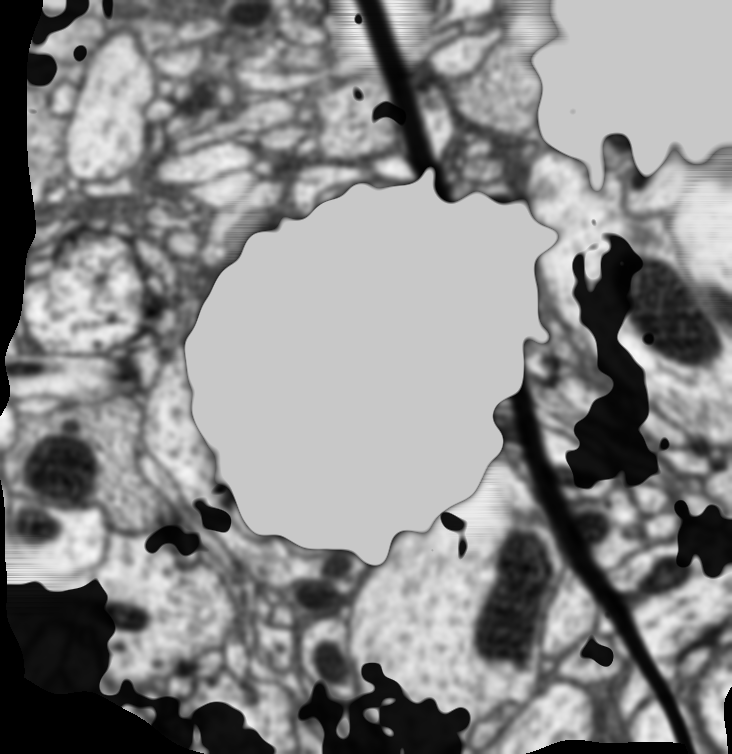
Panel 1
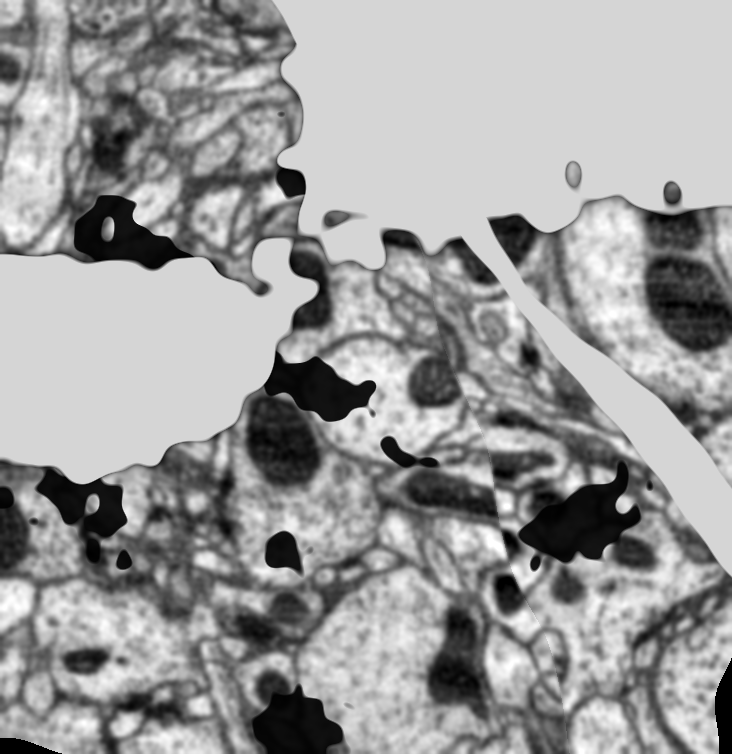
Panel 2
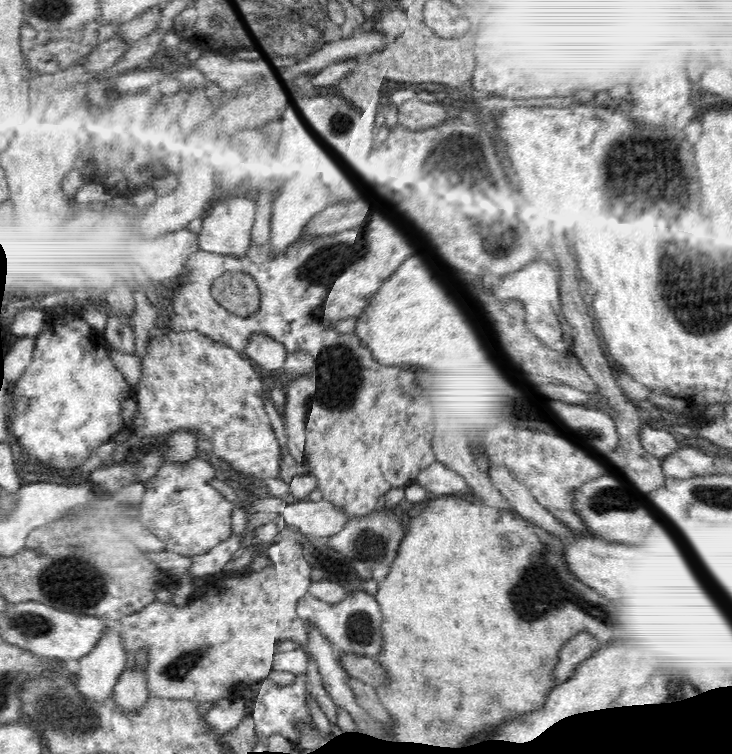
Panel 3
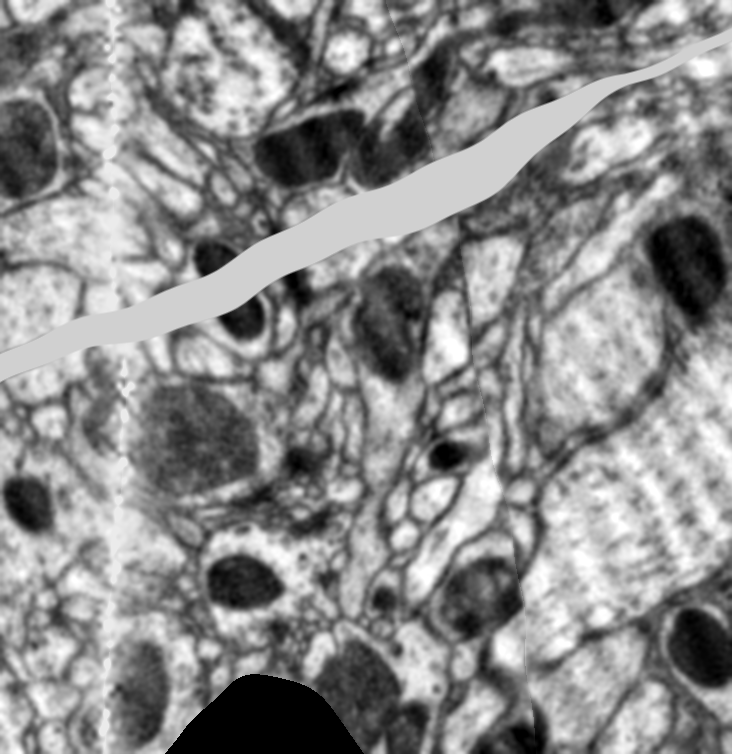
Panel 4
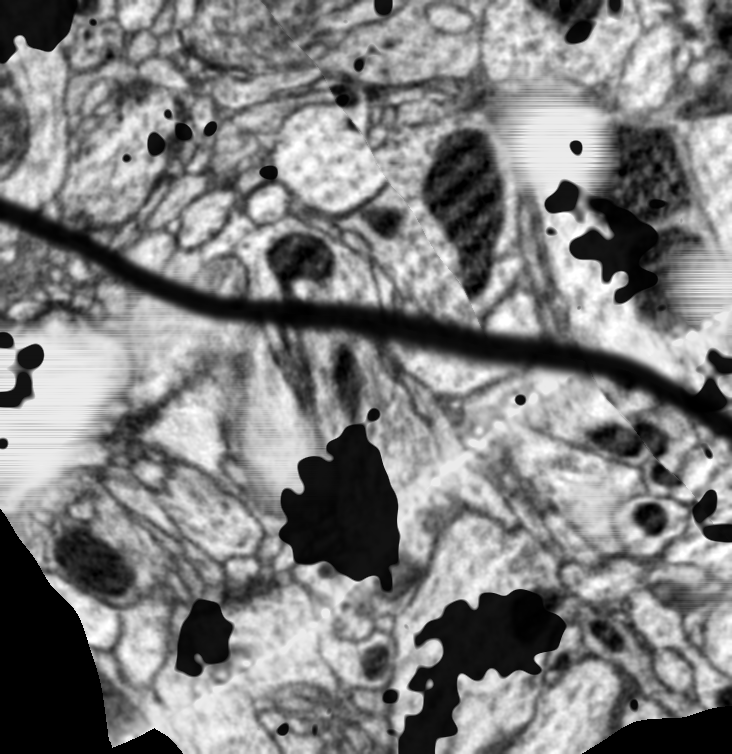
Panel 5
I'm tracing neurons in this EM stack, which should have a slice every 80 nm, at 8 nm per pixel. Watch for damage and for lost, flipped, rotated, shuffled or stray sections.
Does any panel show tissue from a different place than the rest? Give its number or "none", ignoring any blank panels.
4

